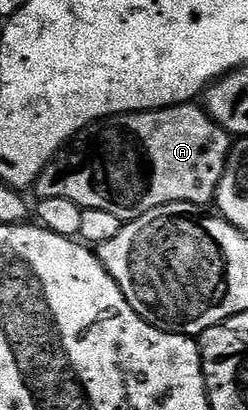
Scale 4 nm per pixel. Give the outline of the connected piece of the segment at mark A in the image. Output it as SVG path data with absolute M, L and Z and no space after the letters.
M183 104L180 106L167 106L165 110L139 110L137 114L115 114L112 118L103 118L101 122L94 123L93 126L86 127L81 134L70 139L69 143L62 147L55 154L51 162L46 165L44 172L35 180L32 190L38 198L51 198L60 196L64 200L72 200L83 210L100 208L100 212L112 212L124 224L144 216L144 212L152 212L152 208L160 208L164 204L173 202L187 202L206 208L215 201L218 193L218 185L224 176L226 161L230 159L230 148L232 145L232 135L210 117L209 113L201 105Z

